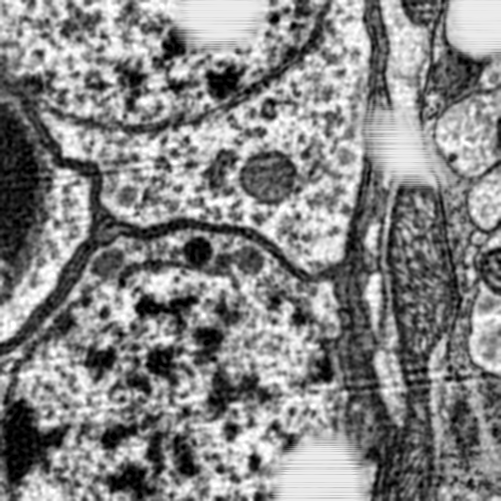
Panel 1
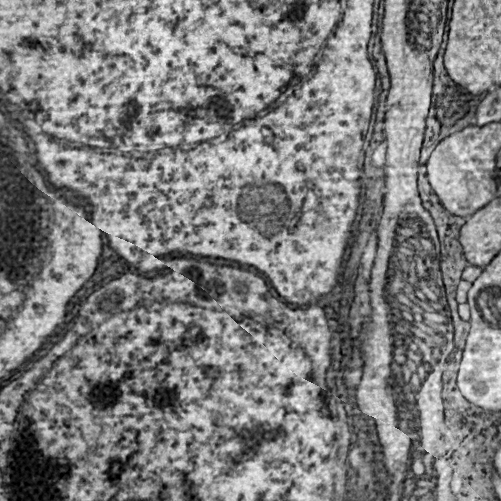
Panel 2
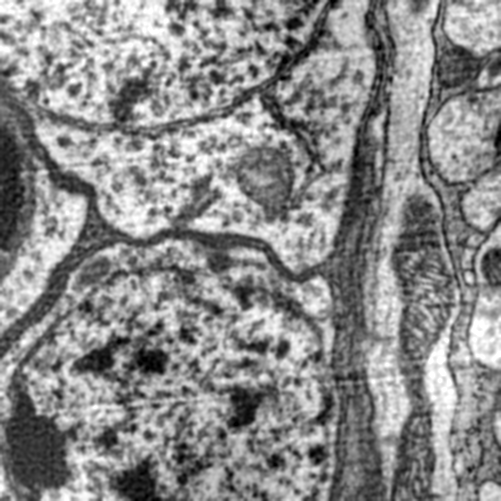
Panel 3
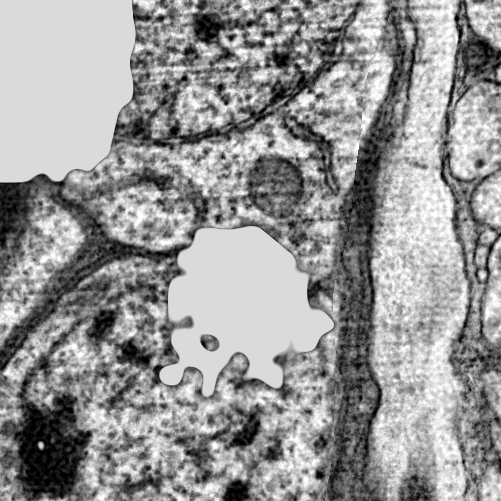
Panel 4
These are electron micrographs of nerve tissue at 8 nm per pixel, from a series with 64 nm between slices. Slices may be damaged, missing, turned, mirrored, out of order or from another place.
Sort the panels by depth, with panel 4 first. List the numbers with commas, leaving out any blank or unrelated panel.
4, 3, 2, 1

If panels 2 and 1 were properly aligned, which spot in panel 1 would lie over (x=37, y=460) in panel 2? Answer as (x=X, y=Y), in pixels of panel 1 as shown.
(x=34, y=428)

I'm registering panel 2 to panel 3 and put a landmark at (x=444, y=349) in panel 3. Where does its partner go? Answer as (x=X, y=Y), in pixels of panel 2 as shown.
(x=435, y=383)

